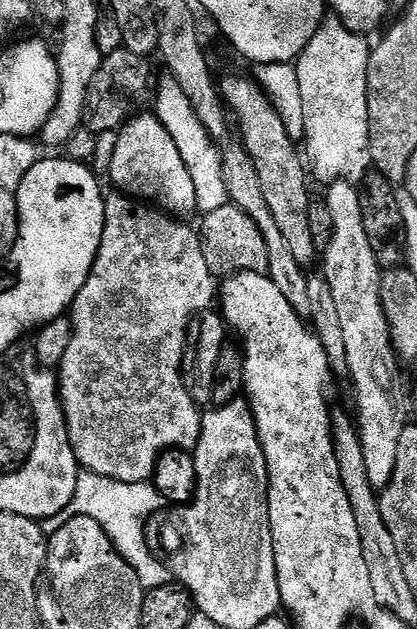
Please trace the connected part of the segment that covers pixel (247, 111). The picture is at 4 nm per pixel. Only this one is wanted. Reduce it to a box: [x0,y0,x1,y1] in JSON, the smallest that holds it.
[220,74,320,268]

